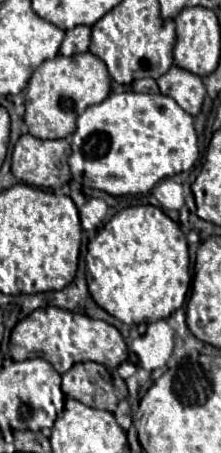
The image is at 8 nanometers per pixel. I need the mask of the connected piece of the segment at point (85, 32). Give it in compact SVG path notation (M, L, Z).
M79 25L75 29L65 31L65 39L61 43L59 53L69 57L69 55L75 55L75 53L89 51L89 37L91 37L91 27L87 27L87 25Z

